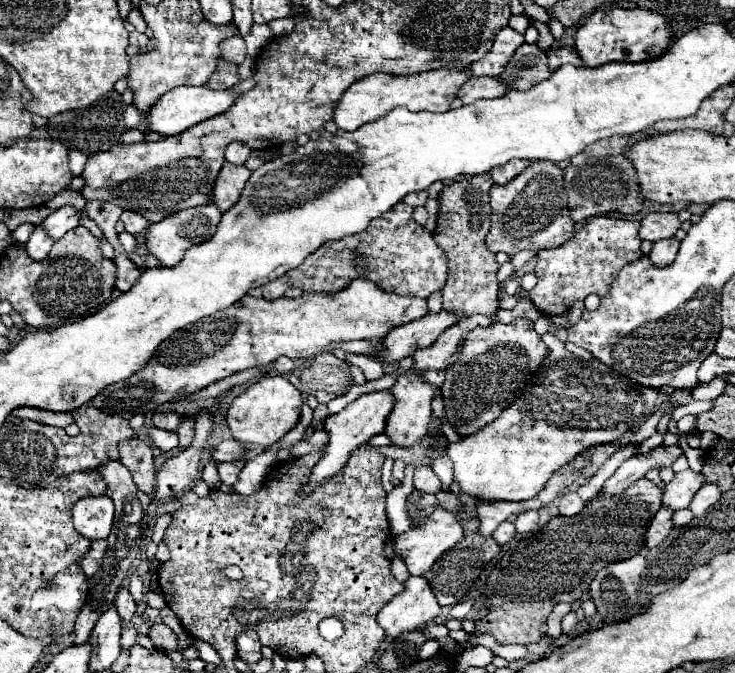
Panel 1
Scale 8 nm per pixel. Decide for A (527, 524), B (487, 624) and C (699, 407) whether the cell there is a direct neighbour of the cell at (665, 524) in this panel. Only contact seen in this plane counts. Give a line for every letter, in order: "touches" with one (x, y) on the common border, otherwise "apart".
A: apart
B: touches (649, 525)
C: apart

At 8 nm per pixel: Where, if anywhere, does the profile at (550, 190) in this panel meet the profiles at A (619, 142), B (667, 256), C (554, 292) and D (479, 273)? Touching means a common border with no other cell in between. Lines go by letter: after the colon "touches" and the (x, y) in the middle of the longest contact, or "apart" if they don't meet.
A: touches (567, 200)
B: apart
C: touches (562, 244)
D: touches (490, 222)

